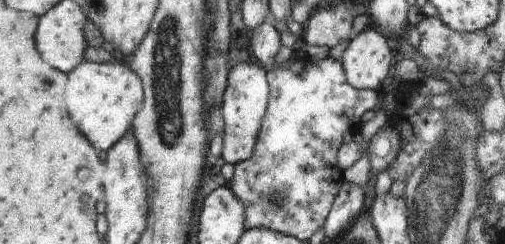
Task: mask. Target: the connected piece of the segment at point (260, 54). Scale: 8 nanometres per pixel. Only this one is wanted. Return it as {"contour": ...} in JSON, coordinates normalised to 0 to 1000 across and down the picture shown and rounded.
{"contour":[[[515,94],[511,119],[493,135],[497,213],[505,225],[509,254],[521,270],[527,291],[545,275],[543,225],[550,225],[556,172],[554,139],[531,94]]]}

